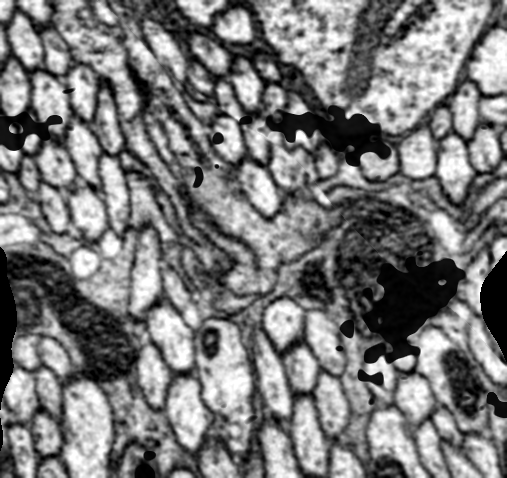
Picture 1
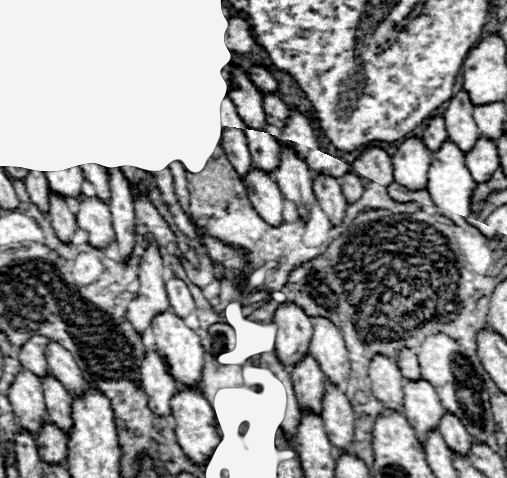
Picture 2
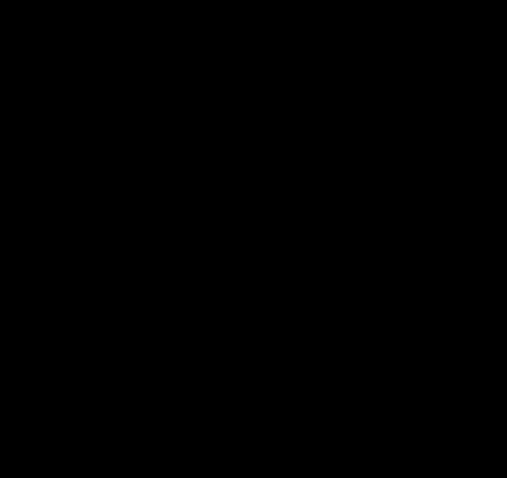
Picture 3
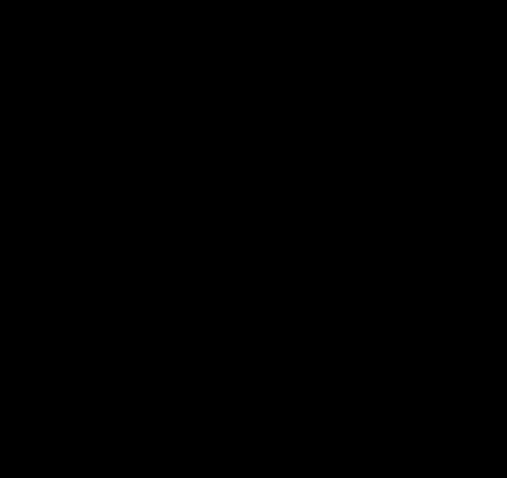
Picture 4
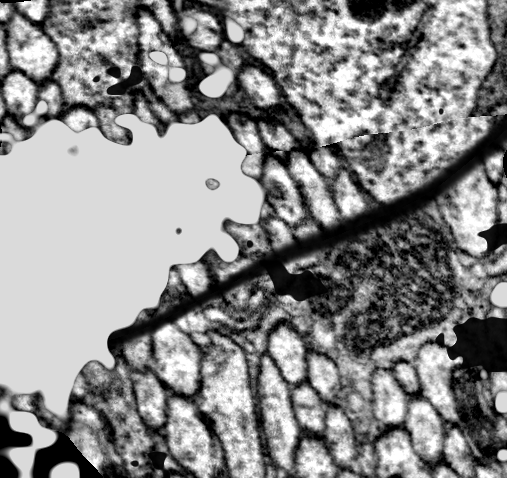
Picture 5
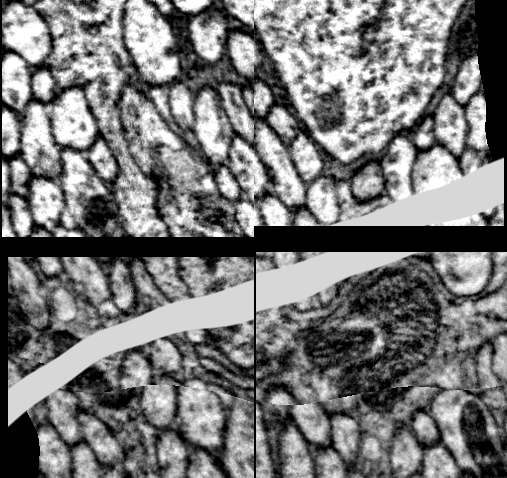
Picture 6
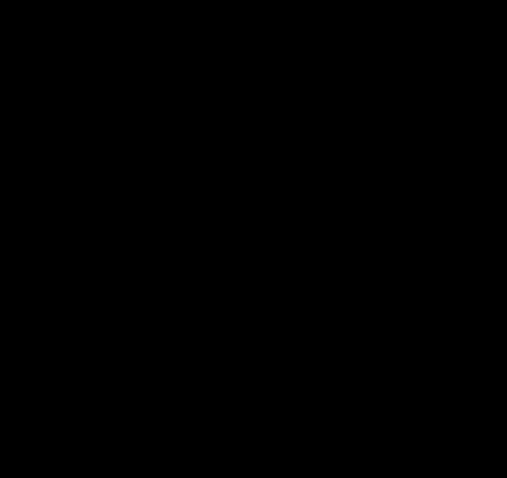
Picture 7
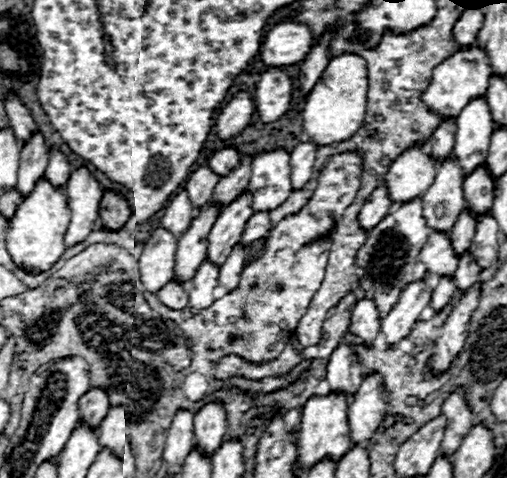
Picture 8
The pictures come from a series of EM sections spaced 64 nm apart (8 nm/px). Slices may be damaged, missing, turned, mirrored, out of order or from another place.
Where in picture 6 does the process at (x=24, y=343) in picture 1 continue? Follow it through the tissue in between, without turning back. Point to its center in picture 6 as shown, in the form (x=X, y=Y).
(x=62, y=405)

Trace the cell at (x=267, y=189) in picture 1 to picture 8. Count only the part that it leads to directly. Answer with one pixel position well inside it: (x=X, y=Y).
(x=229, y=273)

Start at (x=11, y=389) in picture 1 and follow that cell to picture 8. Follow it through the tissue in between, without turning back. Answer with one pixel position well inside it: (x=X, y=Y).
(x=471, y=462)

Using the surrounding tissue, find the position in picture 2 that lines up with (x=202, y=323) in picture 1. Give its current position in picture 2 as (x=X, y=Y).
(x=206, y=320)

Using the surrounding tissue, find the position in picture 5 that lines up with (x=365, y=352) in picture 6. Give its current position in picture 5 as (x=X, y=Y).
(x=372, y=308)

